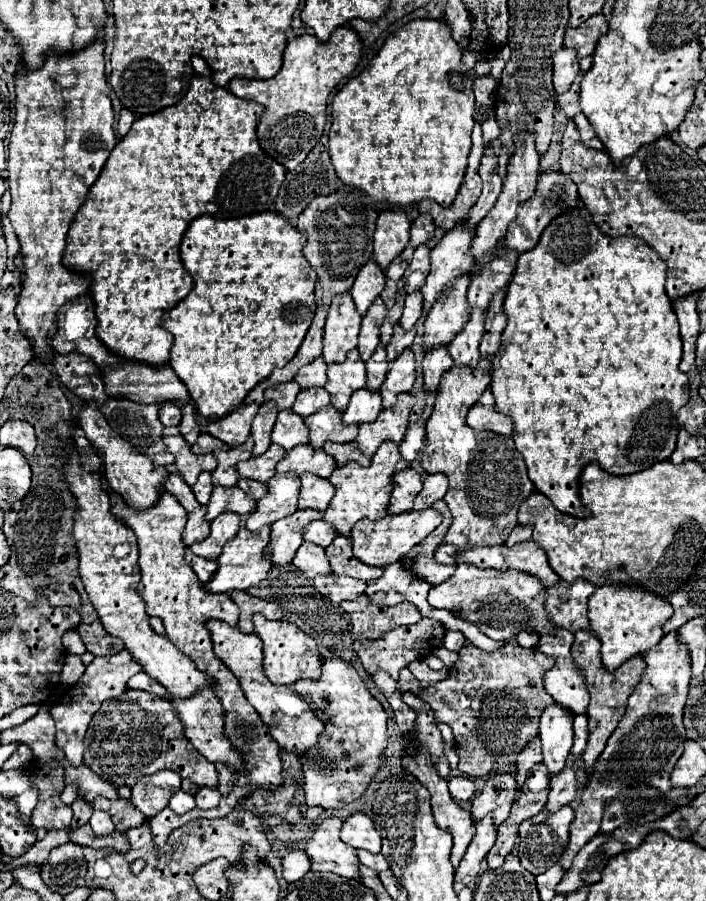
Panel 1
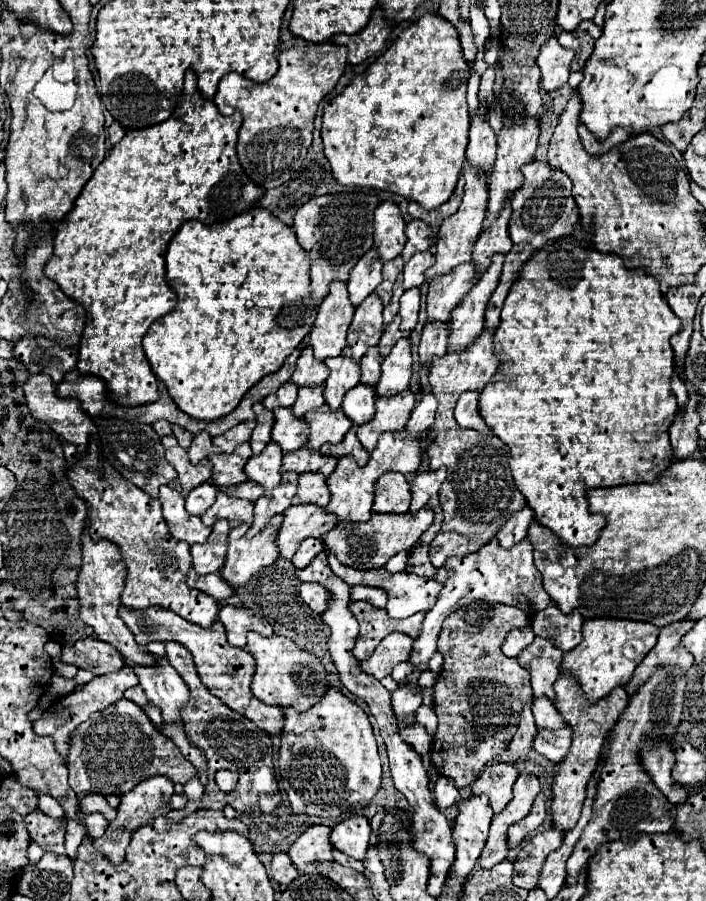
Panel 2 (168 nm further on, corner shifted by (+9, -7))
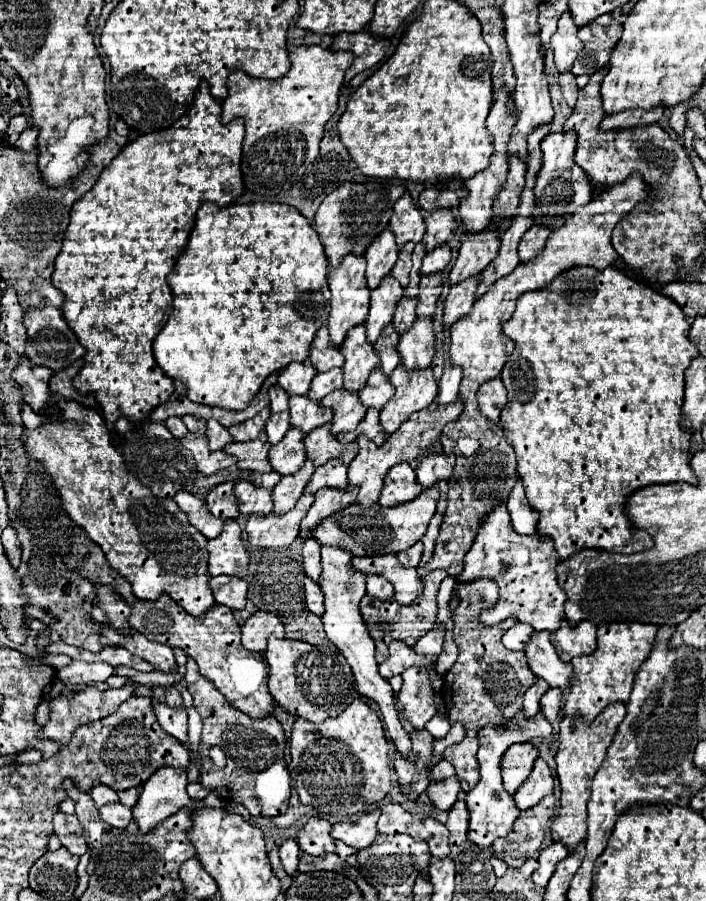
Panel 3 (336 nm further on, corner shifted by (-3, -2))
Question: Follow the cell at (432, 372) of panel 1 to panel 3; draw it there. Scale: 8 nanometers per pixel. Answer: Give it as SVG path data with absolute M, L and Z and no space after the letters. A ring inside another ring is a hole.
M478 276L476 278L468 278L456 286L450 288L446 300L444 300L444 328L450 328L454 322L458 322L460 318L464 318L472 304L474 304L474 292L478 286Z

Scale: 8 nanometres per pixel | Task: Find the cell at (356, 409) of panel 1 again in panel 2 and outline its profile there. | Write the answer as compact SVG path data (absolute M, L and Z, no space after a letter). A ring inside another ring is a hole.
M360 383L346 393L342 409L356 425L364 425L374 417L374 401L376 401L376 389L364 387Z

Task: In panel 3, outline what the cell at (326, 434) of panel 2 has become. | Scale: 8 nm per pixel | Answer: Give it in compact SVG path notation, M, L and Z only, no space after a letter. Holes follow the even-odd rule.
M336 390L336 394L328 394L328 398L324 398L322 404L332 408L332 412L334 412L332 434L356 430L358 422L366 414L366 408L358 400L358 396L356 394L348 394L346 390Z

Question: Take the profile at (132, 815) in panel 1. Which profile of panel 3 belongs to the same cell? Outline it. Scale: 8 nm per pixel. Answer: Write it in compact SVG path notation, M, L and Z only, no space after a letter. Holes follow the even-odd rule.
M96 786L96 788L90 792L90 796L92 796L96 808L102 808L102 806L112 804L112 802L118 802L118 794L116 794L112 788L108 788L108 786Z

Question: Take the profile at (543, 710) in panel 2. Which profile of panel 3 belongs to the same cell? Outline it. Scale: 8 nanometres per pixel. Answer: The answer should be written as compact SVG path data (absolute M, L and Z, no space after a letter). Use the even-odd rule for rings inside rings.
M550 688L542 700L540 700L540 710L546 716L548 722L556 722L558 720L558 712L560 712L560 704L562 704L562 692L556 688Z

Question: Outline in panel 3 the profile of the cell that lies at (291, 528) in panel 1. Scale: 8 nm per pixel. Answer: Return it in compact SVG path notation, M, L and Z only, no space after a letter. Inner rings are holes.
M318 490L318 494L314 496L314 504L310 506L308 514L302 520L300 540L306 542L312 536L314 528L322 520L326 520L328 516L348 508L354 502L356 502L356 490L352 490L352 492L346 492L346 490Z

